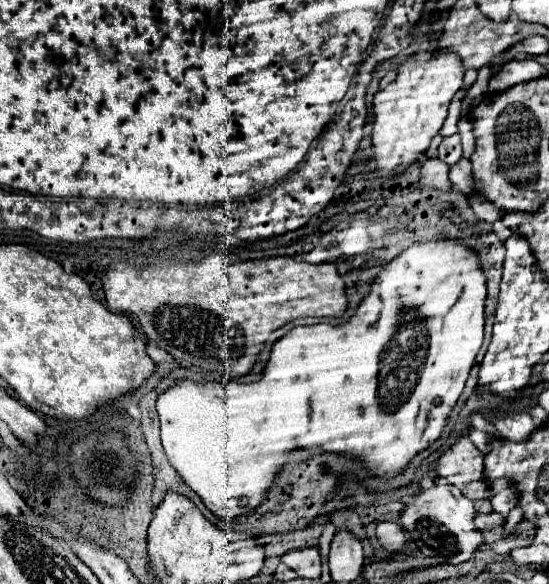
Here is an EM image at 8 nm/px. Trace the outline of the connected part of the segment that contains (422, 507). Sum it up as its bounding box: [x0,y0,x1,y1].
[400,483,484,565]

